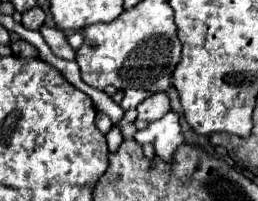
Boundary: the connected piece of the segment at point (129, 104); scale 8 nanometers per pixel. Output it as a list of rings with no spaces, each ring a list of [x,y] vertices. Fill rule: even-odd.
[[[128,88],[124,90],[124,100],[122,100],[122,108],[128,110],[128,108],[136,108],[144,98],[150,98],[154,92],[148,92],[148,90],[136,90],[136,88]]]

